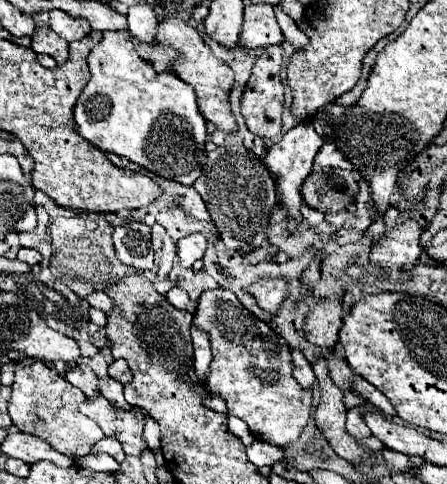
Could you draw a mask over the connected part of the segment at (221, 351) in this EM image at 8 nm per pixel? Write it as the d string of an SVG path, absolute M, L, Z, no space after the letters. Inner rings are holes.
M227 289L205 291L197 303L193 323L211 337L213 361L207 385L227 401L229 413L243 419L261 441L277 447L297 441L311 417L313 395L293 379L291 349L285 339L253 317Z

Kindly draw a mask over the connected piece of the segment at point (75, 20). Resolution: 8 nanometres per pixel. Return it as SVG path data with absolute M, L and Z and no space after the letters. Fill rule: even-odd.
M59 9L51 11L51 29L65 41L77 41L91 33L91 25L81 17L71 17Z

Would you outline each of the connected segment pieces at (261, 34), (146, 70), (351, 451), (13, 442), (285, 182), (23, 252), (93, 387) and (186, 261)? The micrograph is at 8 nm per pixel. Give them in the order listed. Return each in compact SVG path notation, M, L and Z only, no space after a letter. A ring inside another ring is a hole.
M249 5L245 7L243 29L239 33L241 49L257 49L283 41L283 33L275 23L275 13L271 5Z
M133 5L129 7L129 29L127 31L111 31L105 33L103 41L99 41L93 51L89 53L89 69L91 79L87 81L83 93L79 95L75 107L73 107L73 121L77 125L77 133L95 145L99 151L115 153L119 157L125 157L127 161L159 175L165 179L175 179L183 185L193 185L193 181L201 175L201 165L205 161L205 133L207 123L203 121L201 113L197 111L197 95L191 89L191 85L179 81L173 77L175 73L167 71L157 75L147 61L137 57L137 51L133 49L131 39L137 37L145 43L155 43L155 31L157 31L157 17L151 11L149 5Z
M319 359L313 365L313 371L317 375L321 399L315 409L315 427L319 429L319 435L329 443L329 447L335 451L335 455L347 459L349 463L373 463L373 455L367 455L363 447L345 431L345 415L347 409L343 405L343 391L329 379L327 361Z
M17 429L9 431L7 439L1 443L1 453L7 457L17 457L17 459L25 461L27 465L33 465L37 461L51 461L59 467L75 465L73 457L67 457L67 455L55 451L47 441L19 433Z
M295 125L291 131L287 131L283 135L283 139L275 145L269 147L269 153L265 157L265 163L267 167L277 173L276 190L279 195L279 203L285 205L287 213L289 213L289 229L295 229L295 225L299 225L301 221L301 203L303 199L299 197L299 185L303 183L303 179L309 175L311 167L313 167L313 161L315 161L315 155L319 151L319 147L323 145L323 137L319 137L313 129L313 125Z
M21 247L19 253L17 253L17 259L25 261L29 265L37 265L37 263L41 263L43 257L41 257L41 253L37 249L25 249L25 247Z
M73 365L73 367L67 367L65 371L65 379L79 387L87 397L95 395L99 389L97 389L97 375L87 367L87 365Z
M199 233L187 235L177 243L177 257L179 257L179 265L181 267L191 267L197 259L203 257L207 247L207 241L203 241L203 237L199 237Z

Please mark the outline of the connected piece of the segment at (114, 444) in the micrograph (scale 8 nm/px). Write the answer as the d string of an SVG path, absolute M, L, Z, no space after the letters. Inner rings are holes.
M105 437L105 439L101 439L99 443L95 443L95 447L93 447L91 453L107 453L107 455L111 455L115 461L119 461L119 463L125 459L125 453L123 453L123 449L121 449L121 443L119 443L117 439L113 439L113 437Z

